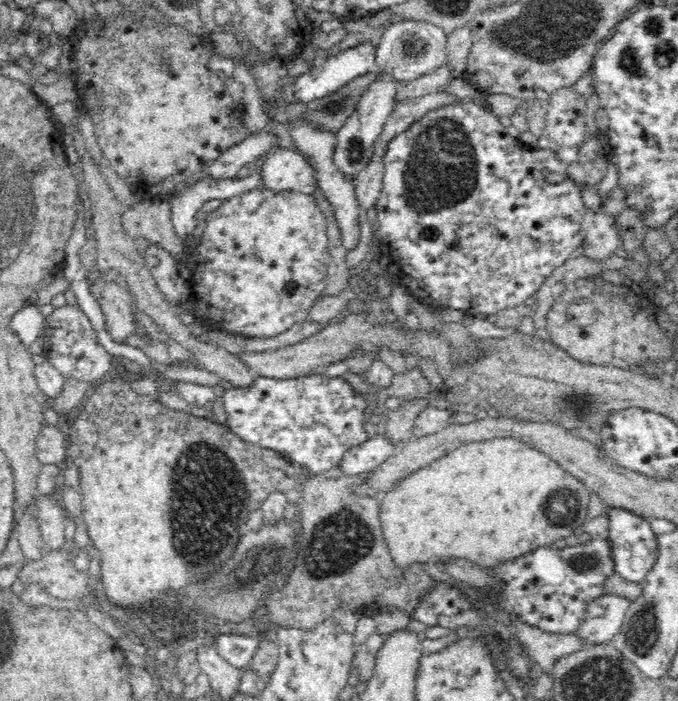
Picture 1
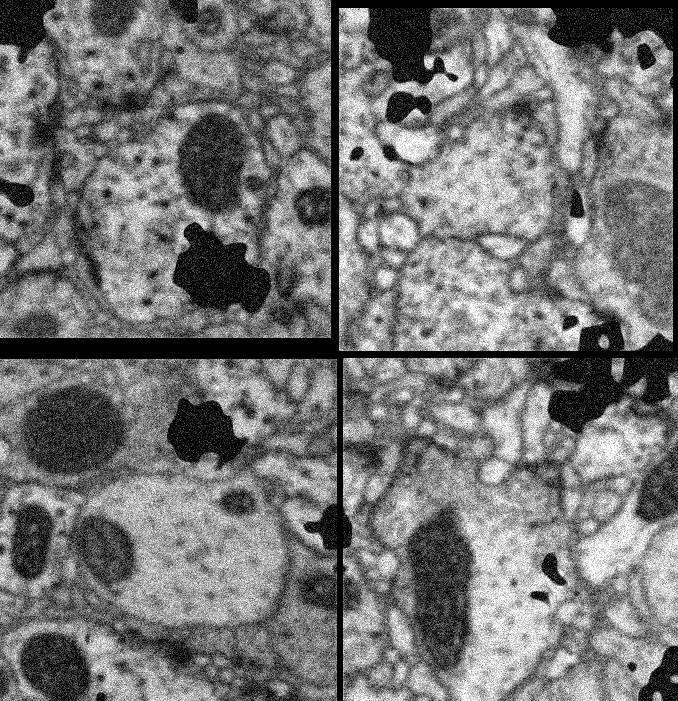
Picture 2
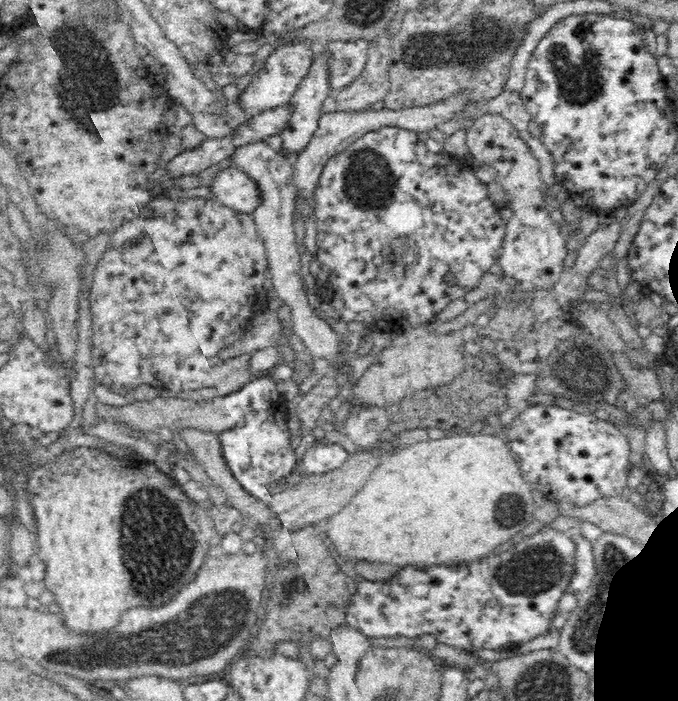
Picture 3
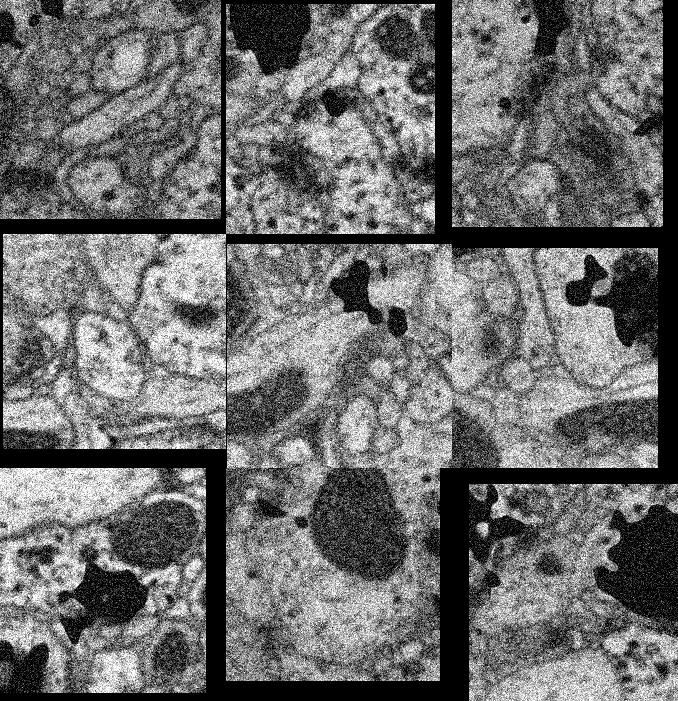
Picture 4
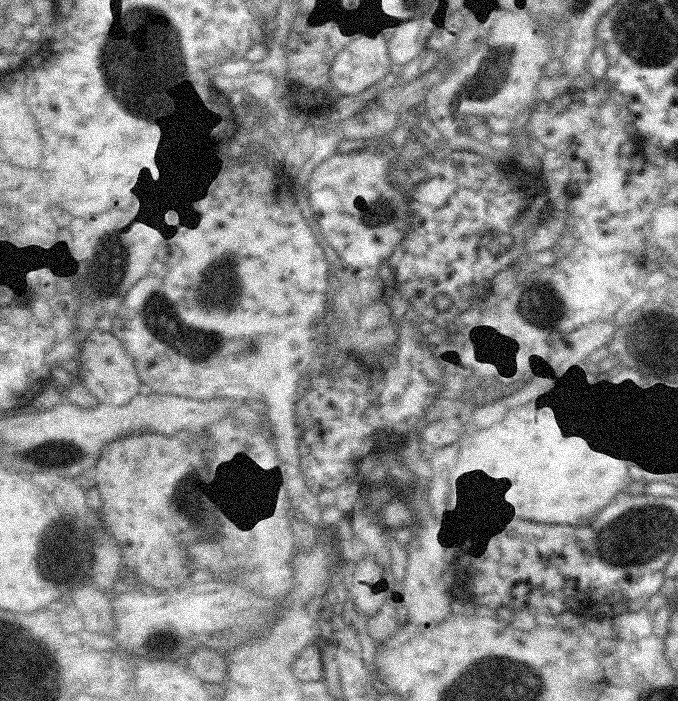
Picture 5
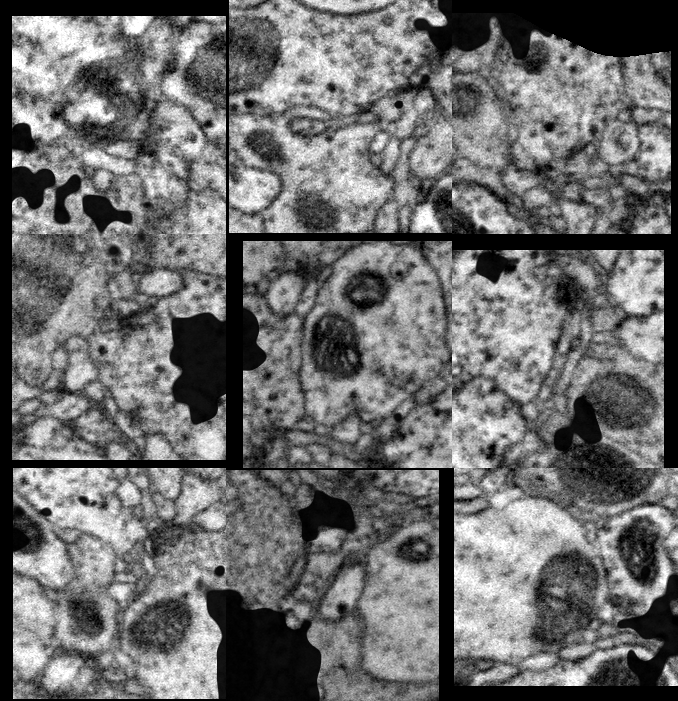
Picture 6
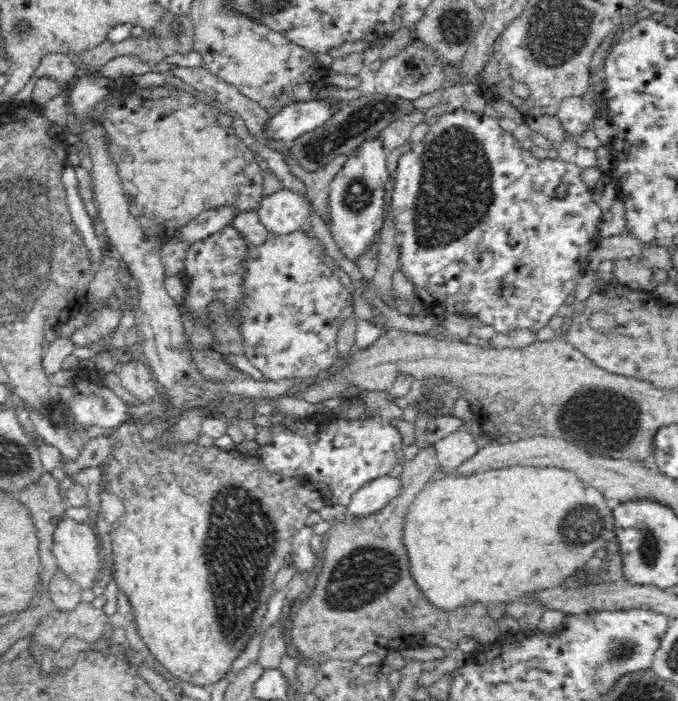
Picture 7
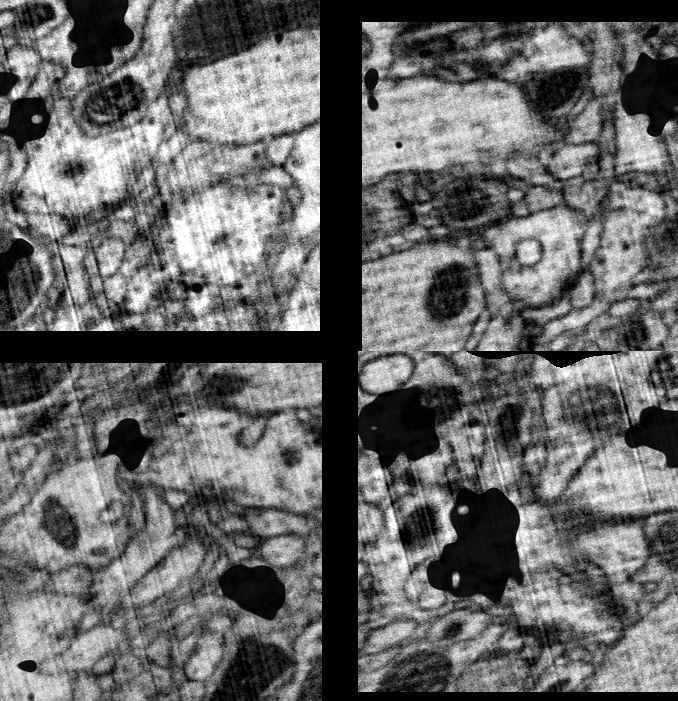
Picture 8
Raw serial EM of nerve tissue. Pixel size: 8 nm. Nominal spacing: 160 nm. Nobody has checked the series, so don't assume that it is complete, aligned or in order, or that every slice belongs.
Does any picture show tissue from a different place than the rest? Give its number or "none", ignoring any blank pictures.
8

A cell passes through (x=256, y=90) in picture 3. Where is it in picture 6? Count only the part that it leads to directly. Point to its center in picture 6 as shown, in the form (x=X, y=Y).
(x=251, y=190)

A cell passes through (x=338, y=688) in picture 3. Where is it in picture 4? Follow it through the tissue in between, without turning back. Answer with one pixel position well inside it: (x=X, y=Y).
(x=430, y=397)

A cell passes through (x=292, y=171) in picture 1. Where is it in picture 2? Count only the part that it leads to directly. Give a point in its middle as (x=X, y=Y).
(x=396, y=230)

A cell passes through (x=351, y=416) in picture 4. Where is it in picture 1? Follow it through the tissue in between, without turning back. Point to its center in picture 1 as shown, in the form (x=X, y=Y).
(x=312, y=667)

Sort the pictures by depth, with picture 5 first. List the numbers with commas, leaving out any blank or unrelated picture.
5, 4, 3, 1, 7, 2, 6

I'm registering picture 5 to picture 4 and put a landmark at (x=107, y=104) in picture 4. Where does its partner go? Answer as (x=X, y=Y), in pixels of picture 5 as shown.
(x=339, y=120)

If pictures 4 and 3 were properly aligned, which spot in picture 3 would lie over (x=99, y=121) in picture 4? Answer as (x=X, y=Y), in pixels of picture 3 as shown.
(x=260, y=120)

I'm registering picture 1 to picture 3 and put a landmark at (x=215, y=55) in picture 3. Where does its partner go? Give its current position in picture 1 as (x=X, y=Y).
(x=287, y=32)

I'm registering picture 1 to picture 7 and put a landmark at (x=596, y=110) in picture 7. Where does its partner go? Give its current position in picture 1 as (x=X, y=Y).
(x=593, y=102)

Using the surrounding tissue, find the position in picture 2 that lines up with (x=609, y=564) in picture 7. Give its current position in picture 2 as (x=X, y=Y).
(x=66, y=572)

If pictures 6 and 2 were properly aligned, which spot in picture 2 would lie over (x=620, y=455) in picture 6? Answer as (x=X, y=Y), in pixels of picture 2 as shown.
(x=42, y=402)

